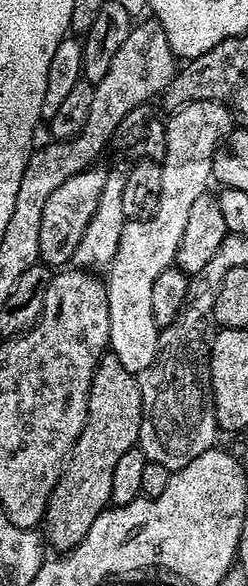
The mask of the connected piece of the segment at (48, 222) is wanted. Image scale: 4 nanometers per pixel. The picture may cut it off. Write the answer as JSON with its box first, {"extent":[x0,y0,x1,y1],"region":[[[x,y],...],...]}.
{"extent":[40,166,106,270],"region":[[[91,166],[80,174],[68,178],[61,186],[52,190],[48,202],[44,202],[44,214],[40,214],[40,250],[41,263],[54,270],[62,270],[73,261],[76,246],[80,246],[80,238],[84,238],[84,230],[92,222],[96,210],[100,206],[100,198],[106,185],[105,167]]]}

